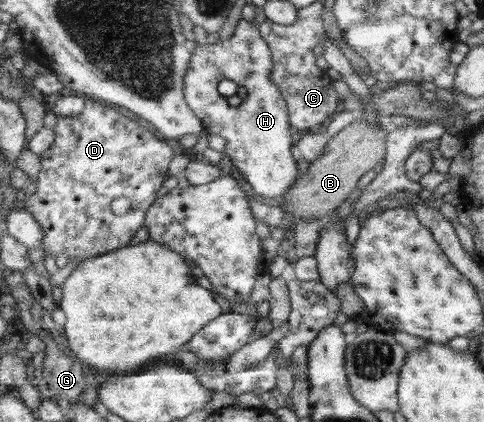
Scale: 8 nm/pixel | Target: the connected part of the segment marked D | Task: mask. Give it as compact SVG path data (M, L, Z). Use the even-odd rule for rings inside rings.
M86 96L87 102L82 114L76 118L57 116L52 128L55 139L48 150L39 155L41 170L36 182L36 191L24 199L24 208L37 217L44 228L45 251L54 258L65 253L68 258L107 253L125 248L133 241L134 236L146 225L148 211L157 202L158 190L168 180L168 166L179 152L172 142L158 140L148 128L140 122L120 114L110 108L102 99ZM118 198L128 198L131 202L129 210L118 216L112 212L112 202Z

